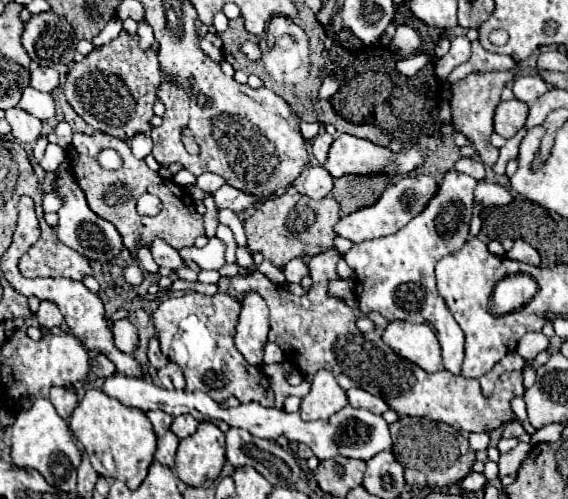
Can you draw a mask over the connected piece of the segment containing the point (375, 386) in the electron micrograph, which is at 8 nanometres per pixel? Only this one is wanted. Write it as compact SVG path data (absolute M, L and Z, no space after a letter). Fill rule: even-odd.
M335 247L312 257L308 267L313 285L303 296L293 295L285 287L271 283L259 271L251 275L221 277L217 285L221 293L233 295L233 297L239 295L239 301L243 299L245 293L251 293L251 291L257 291L265 299L269 307L269 321L271 321L269 341L277 343L283 349L285 359L291 365L295 365L305 375L307 381L311 381L319 369L327 369L337 377L343 389L351 389L351 387L365 389L371 395L383 397L387 405L395 409L399 415L443 421L463 433L471 433L471 431L489 433L505 425L507 421L515 419L509 407L509 401L513 397L521 397L525 391L523 377L519 371L503 373L499 381L495 383L495 393L487 399L483 397L477 379L465 379L461 375L447 373L445 369L437 373L425 373L415 363L405 361L399 355L395 355L381 339L389 323L381 315L377 313L369 315L377 325L373 333L363 335L361 331L357 331L355 321L361 317L361 311L357 307L349 307L339 297L331 297L327 292L329 281L339 279L337 261L341 257L343 255ZM373 349L375 349L375 355L373 355Z

